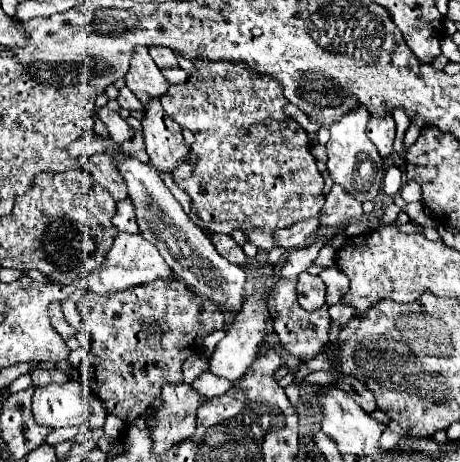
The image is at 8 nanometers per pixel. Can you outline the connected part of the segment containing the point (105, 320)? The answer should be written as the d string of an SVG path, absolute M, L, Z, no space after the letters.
M157 279L149 285L129 287L129 291L121 291L109 297L89 293L77 303L77 311L81 317L81 331L91 335L91 349L79 367L81 381L89 393L101 399L107 413L117 415L125 423L131 423L135 415L141 415L147 409L149 399L155 399L161 393L163 385L181 383L183 361L193 353L203 351L205 337L217 329L223 329L225 325L223 313L211 301L195 295L185 283L177 279Z

